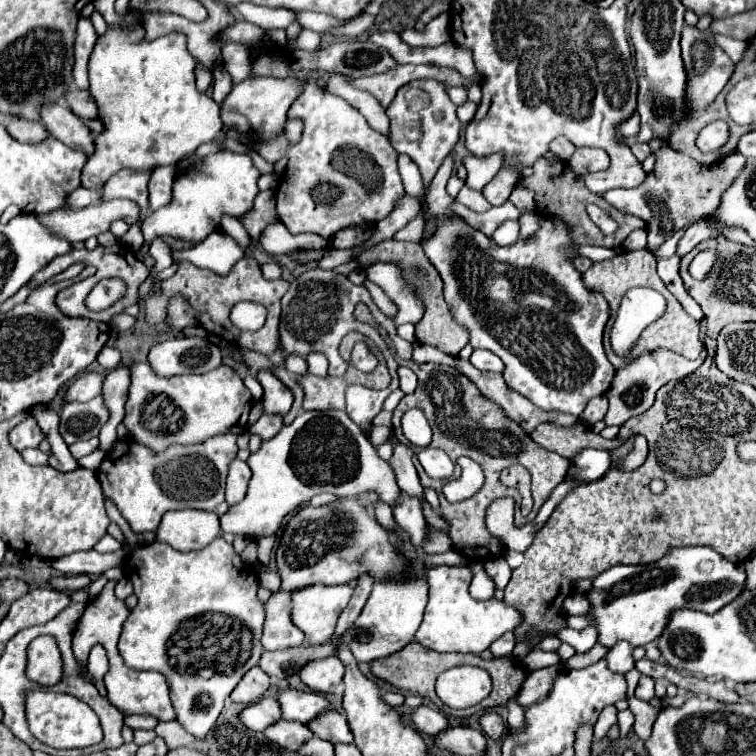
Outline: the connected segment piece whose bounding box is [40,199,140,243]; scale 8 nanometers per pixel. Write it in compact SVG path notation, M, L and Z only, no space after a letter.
M112 199L84 209L58 209L50 215L40 215L40 221L56 235L76 243L106 233L110 223L116 219L124 219L128 225L132 225L138 219L138 213L140 209L136 203L128 199Z

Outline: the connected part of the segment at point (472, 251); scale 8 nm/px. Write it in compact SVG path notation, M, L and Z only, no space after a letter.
M446 155L428 187L426 197L430 211L438 215L438 225L436 231L424 241L424 253L444 281L444 297L450 305L452 315L458 323L468 327L470 345L474 349L488 349L504 361L506 369L502 371L502 375L512 391L524 395L528 401L544 411L560 411L580 417L586 403L592 397L604 395L614 377L614 367L606 359L606 351L602 345L604 327L610 319L610 307L606 299L602 295L592 295L584 287L582 275L572 265L572 259L577 254L575 249L571 250L574 244L568 227L558 219L542 219L540 231L528 241L518 239L510 247L498 247L490 237L468 227L462 219L444 217L448 205L454 203L454 199L444 189L452 171L454 155Z

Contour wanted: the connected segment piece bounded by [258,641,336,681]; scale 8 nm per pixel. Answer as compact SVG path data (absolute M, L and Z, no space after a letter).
M332 641L316 647L290 647L284 651L264 651L258 667L270 675L274 681L284 681L290 675L296 675L302 667L302 663L310 663L314 659L332 657L336 655L336 647Z

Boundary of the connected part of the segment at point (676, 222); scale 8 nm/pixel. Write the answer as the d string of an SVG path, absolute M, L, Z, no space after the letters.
M662 147L654 155L656 165L640 187L610 189L604 193L604 199L610 205L624 213L632 213L646 222L649 227L646 249L651 253L666 239L670 239L678 229L690 227L712 215L720 205L720 195L724 193L724 187L732 185L732 179L740 175L746 163L744 155L740 155L738 151L726 155L720 163L714 165L700 165L692 157L676 153L670 147Z

